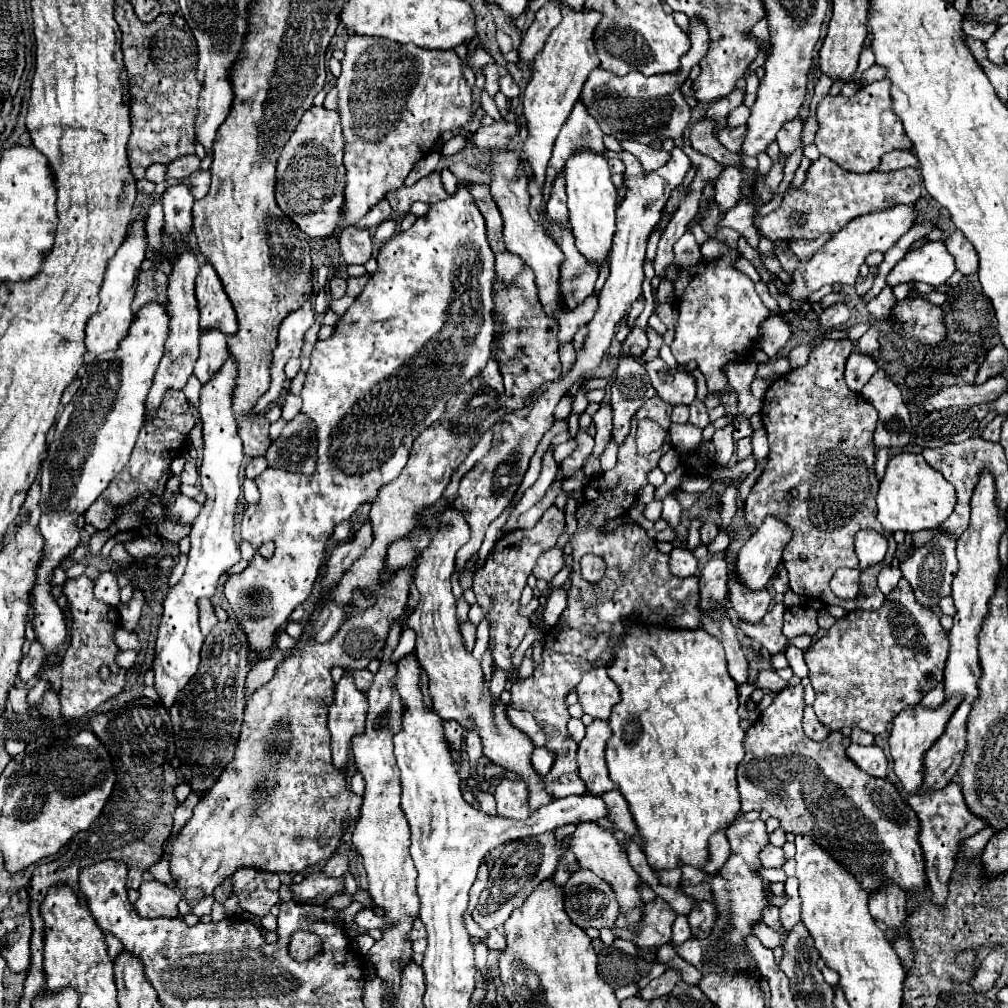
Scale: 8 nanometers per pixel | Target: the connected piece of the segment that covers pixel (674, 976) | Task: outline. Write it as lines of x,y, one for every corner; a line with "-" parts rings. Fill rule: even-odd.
668,969
662,977
652,979
652,981
650,981
638,995
640,995
642,999
646,999
646,1001
650,1001
650,999
658,999
658,997
670,993
678,981
682,981
680,971
678,971
678,969

